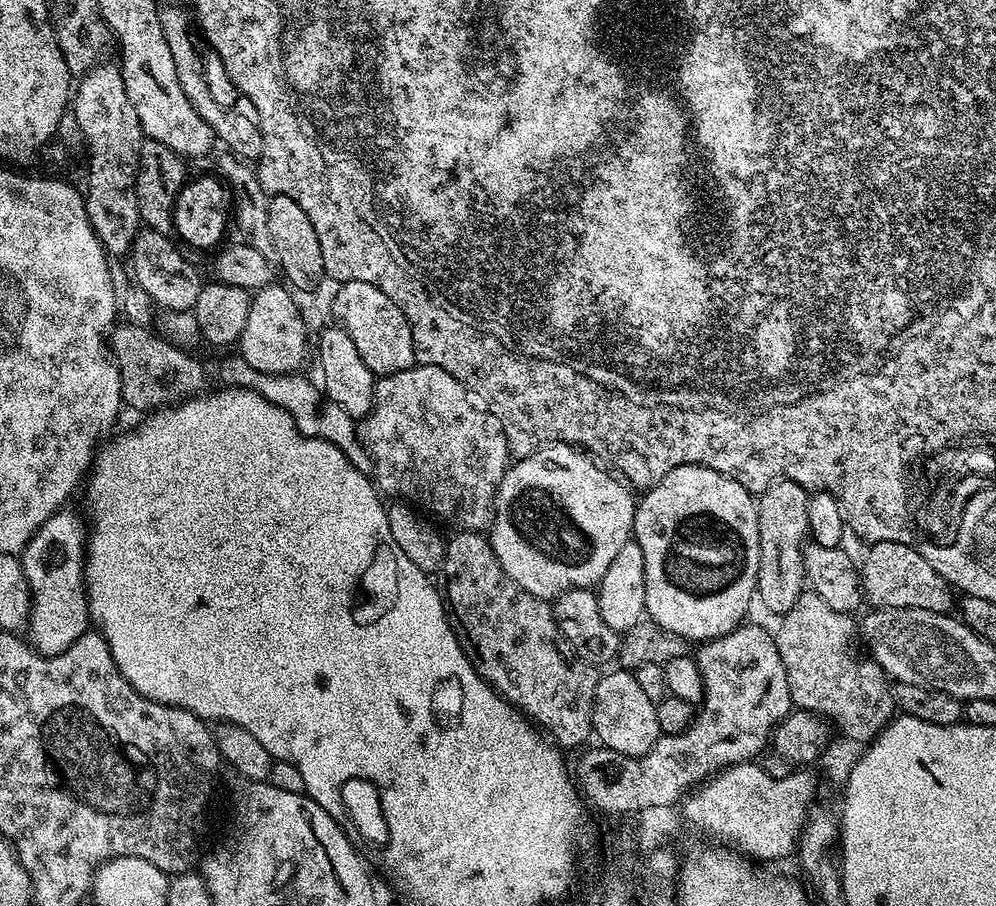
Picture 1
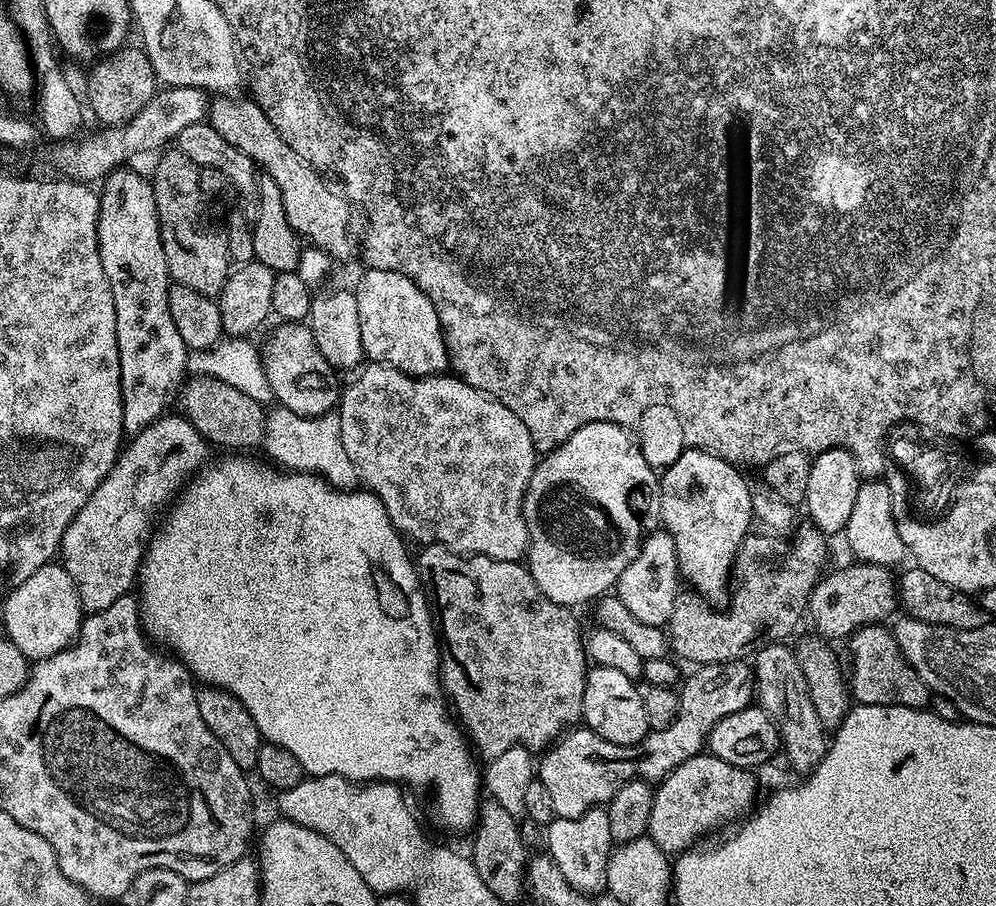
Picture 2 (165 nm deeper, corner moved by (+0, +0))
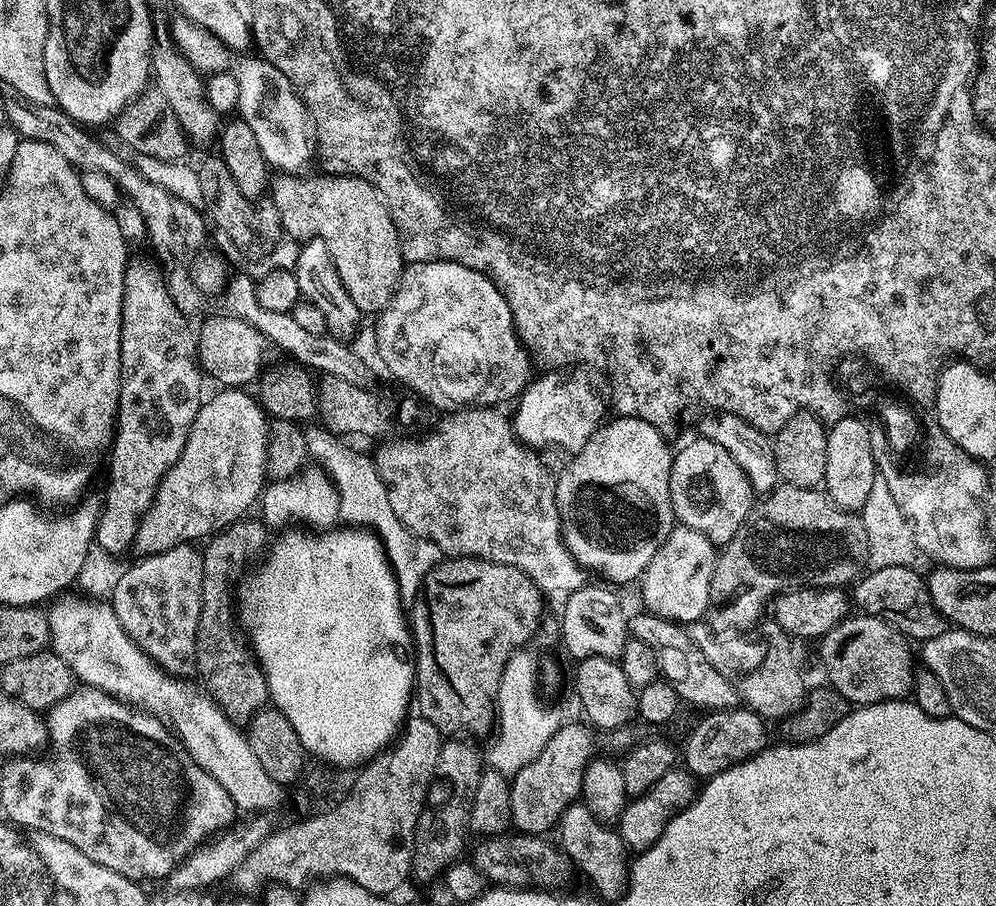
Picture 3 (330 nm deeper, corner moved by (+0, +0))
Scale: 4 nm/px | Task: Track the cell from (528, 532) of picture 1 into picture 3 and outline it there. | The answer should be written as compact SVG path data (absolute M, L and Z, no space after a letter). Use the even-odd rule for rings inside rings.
M616 416L609 419L607 423L596 429L595 434L586 442L586 446L581 452L575 453L571 457L572 460L564 469L561 470L560 476L555 477L556 486L556 509L560 515L560 534L564 538L564 544L570 550L570 554L576 560L581 568L589 573L597 572L600 576L605 576L613 585L628 584L639 581L641 574L646 570L646 566L650 566L650 558L654 558L654 554L658 554L658 550L662 546L662 542L666 542L666 538L670 538L670 530L675 528L678 521L674 514L674 506L670 498L670 470L672 469L673 449L668 449L664 445L665 436L661 429L650 426L645 420L639 420L633 416Z

